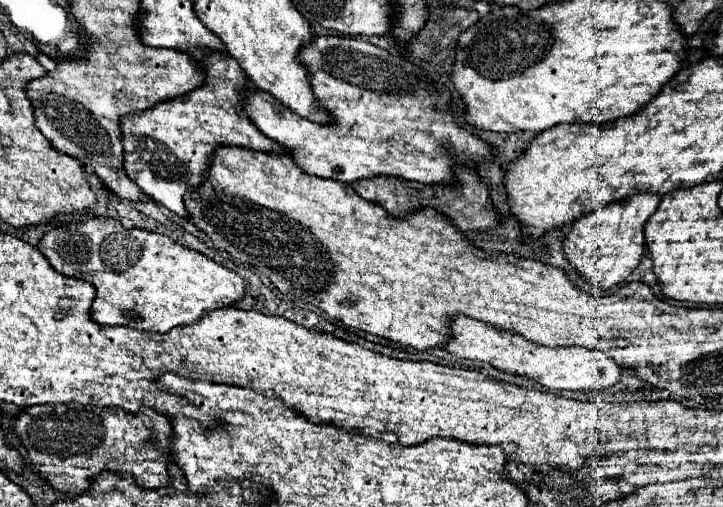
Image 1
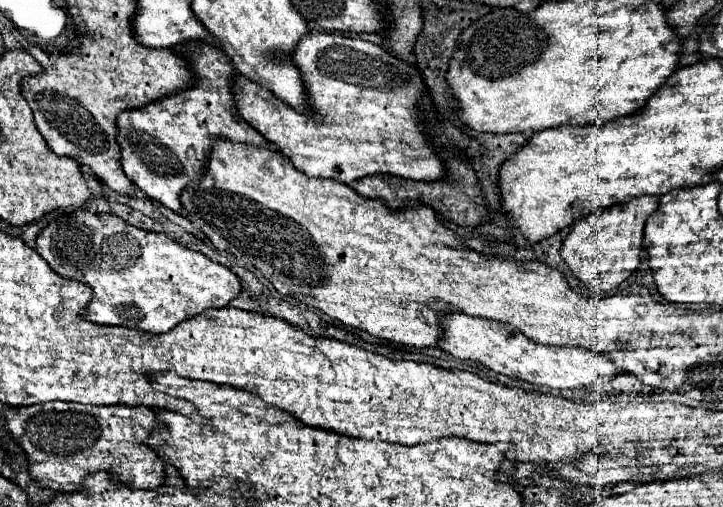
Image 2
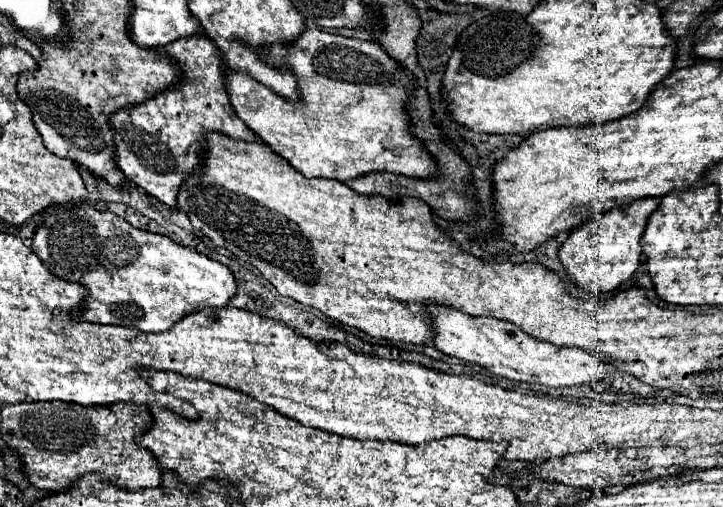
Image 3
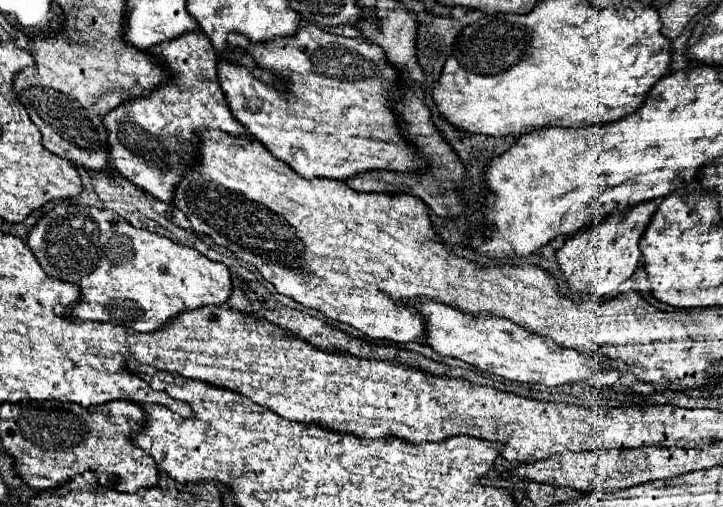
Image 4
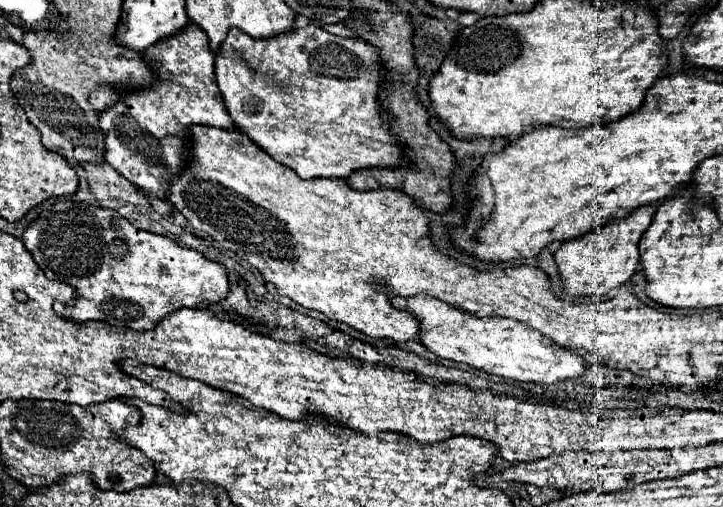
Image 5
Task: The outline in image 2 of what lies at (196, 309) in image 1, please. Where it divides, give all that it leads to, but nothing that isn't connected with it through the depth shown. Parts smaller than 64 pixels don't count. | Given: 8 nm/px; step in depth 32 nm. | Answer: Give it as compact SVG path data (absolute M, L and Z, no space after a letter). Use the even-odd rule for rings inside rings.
M78 208L76 212L52 212L46 216L46 222L46 228L36 236L34 250L58 276L84 282L92 288L92 300L86 308L86 318L90 322L162 334L206 308L228 306L228 302L240 294L240 280L226 266L176 244L166 234L134 228L114 214L96 214L88 208Z

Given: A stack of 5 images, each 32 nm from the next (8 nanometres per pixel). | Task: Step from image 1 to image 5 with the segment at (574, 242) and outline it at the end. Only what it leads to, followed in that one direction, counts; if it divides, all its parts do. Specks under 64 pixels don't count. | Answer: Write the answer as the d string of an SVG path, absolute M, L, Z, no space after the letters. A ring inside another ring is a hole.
M648 204L636 208L628 218L616 220L608 224L606 228L594 230L590 234L584 234L576 240L564 242L554 252L554 262L560 274L562 290L570 296L604 296L612 288L618 288L620 284L628 282L630 276L638 270L638 242L642 234L648 230L654 212L658 204Z

